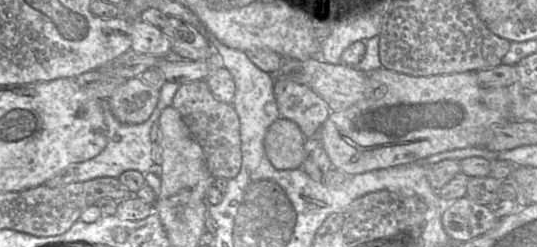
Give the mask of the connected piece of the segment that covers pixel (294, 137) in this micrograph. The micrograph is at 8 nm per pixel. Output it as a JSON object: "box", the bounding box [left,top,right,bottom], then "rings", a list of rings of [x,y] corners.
{"box":[266,117,306,170],"rings":[[[279,117],[266,133],[266,156],[277,170],[299,169],[305,159],[305,141],[306,138],[295,122]]]}

